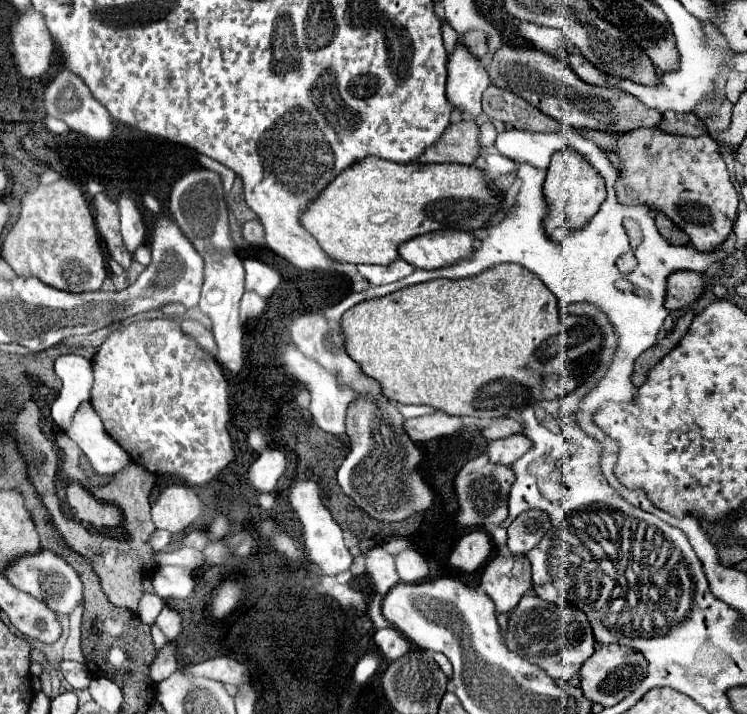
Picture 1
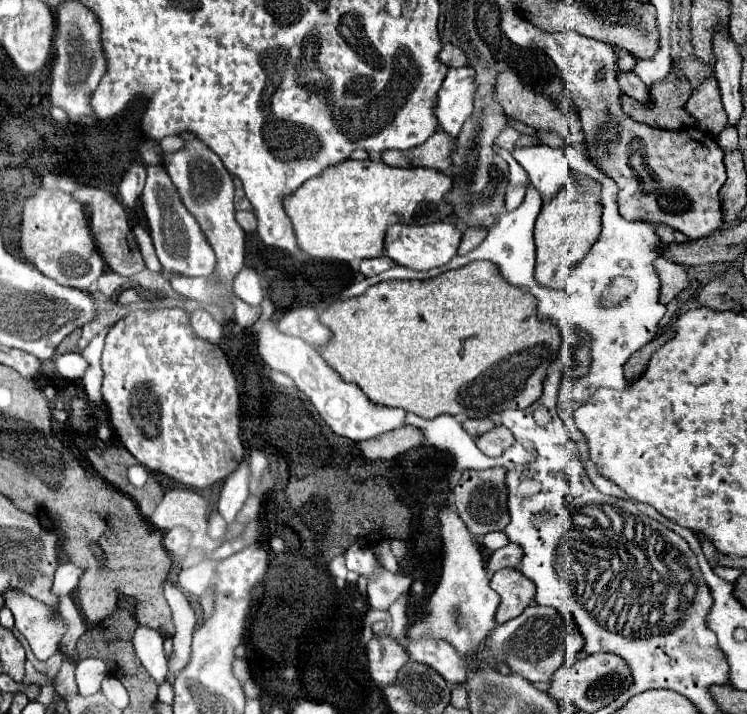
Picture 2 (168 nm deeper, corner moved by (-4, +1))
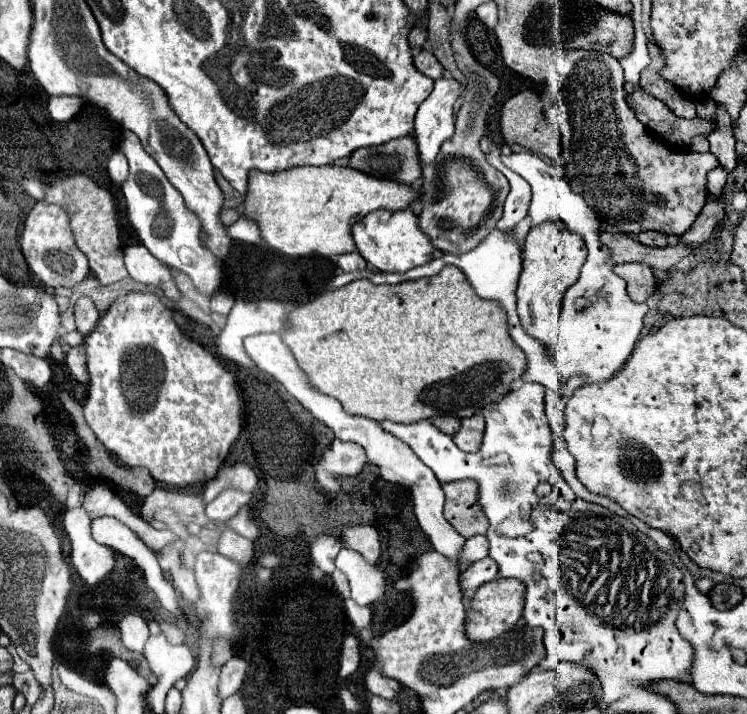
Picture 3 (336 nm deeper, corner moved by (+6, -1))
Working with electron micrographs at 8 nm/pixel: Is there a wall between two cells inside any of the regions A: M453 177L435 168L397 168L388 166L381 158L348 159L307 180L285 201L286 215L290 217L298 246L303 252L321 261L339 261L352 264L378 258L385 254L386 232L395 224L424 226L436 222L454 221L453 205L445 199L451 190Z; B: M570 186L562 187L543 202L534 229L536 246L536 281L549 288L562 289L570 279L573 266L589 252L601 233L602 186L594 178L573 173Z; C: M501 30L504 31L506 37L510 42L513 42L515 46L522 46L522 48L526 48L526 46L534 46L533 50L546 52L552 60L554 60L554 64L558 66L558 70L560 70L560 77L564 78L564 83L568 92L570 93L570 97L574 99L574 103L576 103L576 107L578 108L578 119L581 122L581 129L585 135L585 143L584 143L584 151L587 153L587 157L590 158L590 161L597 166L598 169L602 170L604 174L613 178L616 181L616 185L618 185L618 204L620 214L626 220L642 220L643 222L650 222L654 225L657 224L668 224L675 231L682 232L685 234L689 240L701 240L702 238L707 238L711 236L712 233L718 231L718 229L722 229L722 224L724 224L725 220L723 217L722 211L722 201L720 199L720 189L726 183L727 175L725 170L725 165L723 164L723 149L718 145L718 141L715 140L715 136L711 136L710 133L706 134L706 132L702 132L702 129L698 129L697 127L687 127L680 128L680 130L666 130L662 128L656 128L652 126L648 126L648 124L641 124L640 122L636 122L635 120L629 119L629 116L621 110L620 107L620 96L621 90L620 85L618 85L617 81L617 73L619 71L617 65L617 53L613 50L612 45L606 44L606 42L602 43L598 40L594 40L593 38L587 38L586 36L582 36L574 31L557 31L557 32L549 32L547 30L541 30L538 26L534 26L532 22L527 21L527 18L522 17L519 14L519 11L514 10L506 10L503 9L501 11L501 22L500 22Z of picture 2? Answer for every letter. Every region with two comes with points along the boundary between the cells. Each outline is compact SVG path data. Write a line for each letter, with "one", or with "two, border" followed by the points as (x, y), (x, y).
A: one
B: one
C: one

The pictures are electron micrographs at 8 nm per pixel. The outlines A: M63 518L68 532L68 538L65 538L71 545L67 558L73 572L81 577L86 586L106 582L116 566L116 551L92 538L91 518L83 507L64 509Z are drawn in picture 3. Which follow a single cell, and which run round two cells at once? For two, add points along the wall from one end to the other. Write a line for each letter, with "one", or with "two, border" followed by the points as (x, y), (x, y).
A: one

